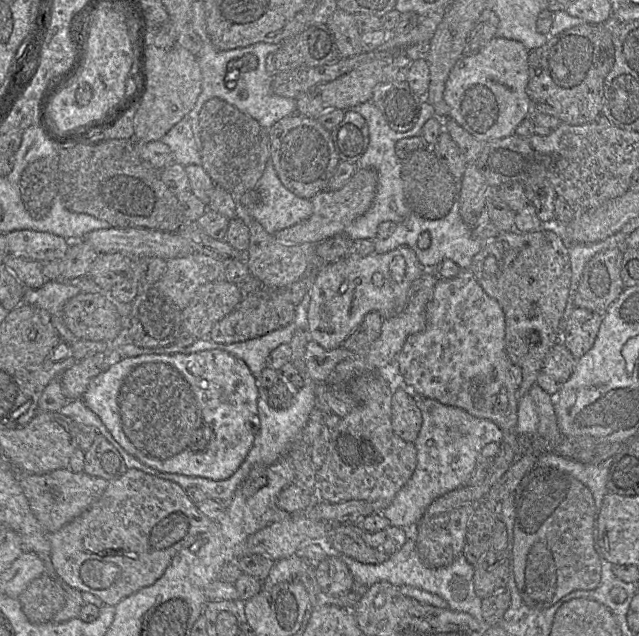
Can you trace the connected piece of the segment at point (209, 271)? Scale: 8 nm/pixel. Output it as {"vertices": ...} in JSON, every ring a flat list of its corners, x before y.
{"vertices":[[193,252,166,260,165,272,154,286,182,311,201,286,224,280,223,261]]}

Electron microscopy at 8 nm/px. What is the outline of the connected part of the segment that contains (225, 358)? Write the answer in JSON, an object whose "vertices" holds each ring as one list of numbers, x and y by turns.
{"vertices":[[203,350,190,354,144,354,125,357,98,374,84,393,83,401,103,422,117,443,141,463,160,472,204,477,214,481,229,478,246,458,259,428,257,401,259,384,241,359,222,350]]}

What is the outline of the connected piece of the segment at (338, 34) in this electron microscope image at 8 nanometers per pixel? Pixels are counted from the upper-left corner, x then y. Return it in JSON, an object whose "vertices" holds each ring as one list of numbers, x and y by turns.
{"vertices":[[337,8,326,24,335,36,340,58,349,58,363,52,362,32,354,15]]}

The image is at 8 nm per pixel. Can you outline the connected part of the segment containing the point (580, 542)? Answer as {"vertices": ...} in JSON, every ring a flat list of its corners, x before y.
{"vertices":[[536,465,514,496,514,576,524,603,546,609,572,591,595,589,601,564,593,545,595,503,589,489,569,474]]}

